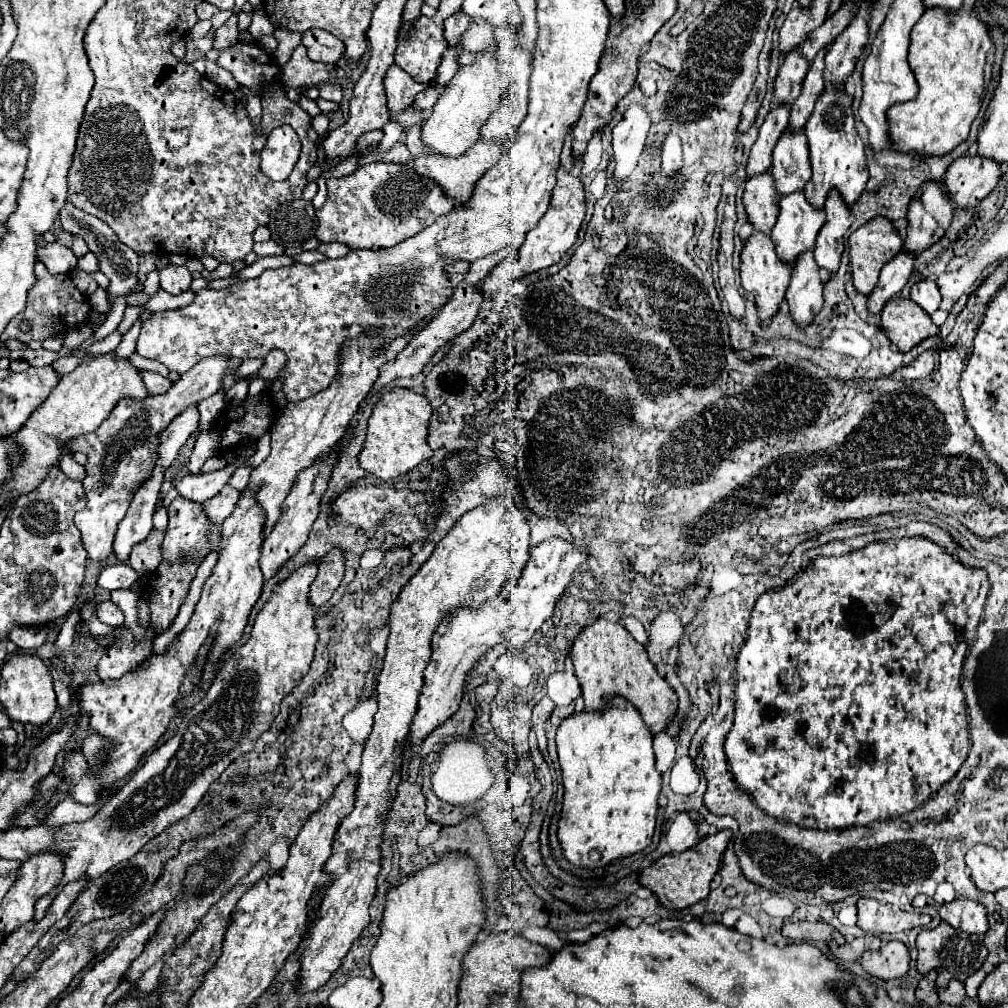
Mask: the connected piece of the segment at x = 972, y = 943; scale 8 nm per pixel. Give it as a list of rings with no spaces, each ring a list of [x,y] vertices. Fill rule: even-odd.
[[[944,921],[936,929],[924,929],[916,937],[916,947],[918,947],[918,965],[916,965],[916,969],[922,975],[926,975],[930,969],[936,969],[936,973],[938,973],[936,987],[946,987],[952,979],[964,983],[986,961],[988,949],[984,947],[982,939],[984,939],[982,935],[958,933],[956,929],[950,929],[950,925],[946,925]]]

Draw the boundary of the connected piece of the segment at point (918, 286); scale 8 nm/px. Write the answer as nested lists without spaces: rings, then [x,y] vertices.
[[[922,279],[918,283],[912,285],[912,293],[910,293],[910,299],[914,303],[918,303],[926,313],[934,313],[942,301],[940,297],[940,291],[938,291],[938,285],[936,281],[932,279]]]

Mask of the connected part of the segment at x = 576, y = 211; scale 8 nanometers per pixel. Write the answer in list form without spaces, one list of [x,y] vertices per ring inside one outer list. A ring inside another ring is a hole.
[[[568,133],[564,149],[562,149],[560,169],[556,173],[558,181],[556,181],[556,187],[552,191],[550,207],[544,213],[544,217],[538,221],[538,225],[532,231],[528,231],[526,241],[524,241],[524,245],[518,251],[518,259],[510,261],[510,263],[506,259],[500,261],[492,269],[492,273],[478,283],[480,291],[484,295],[484,301],[490,301],[492,295],[498,293],[508,281],[522,279],[524,275],[530,275],[534,271],[546,269],[550,265],[556,265],[562,259],[562,255],[576,243],[578,229],[580,229],[580,225],[584,221],[584,213],[586,213],[586,207],[584,207],[584,187],[582,187],[582,181],[580,181],[580,169],[582,169],[582,161],[574,161],[572,159],[572,133]]]

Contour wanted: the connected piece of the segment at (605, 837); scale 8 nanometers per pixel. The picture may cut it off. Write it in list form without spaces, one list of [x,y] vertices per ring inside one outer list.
[[[616,697],[602,711],[576,713],[562,721],[556,745],[564,783],[558,823],[564,857],[576,867],[598,869],[614,859],[644,851],[656,825],[662,777],[654,767],[652,733],[636,707]]]

